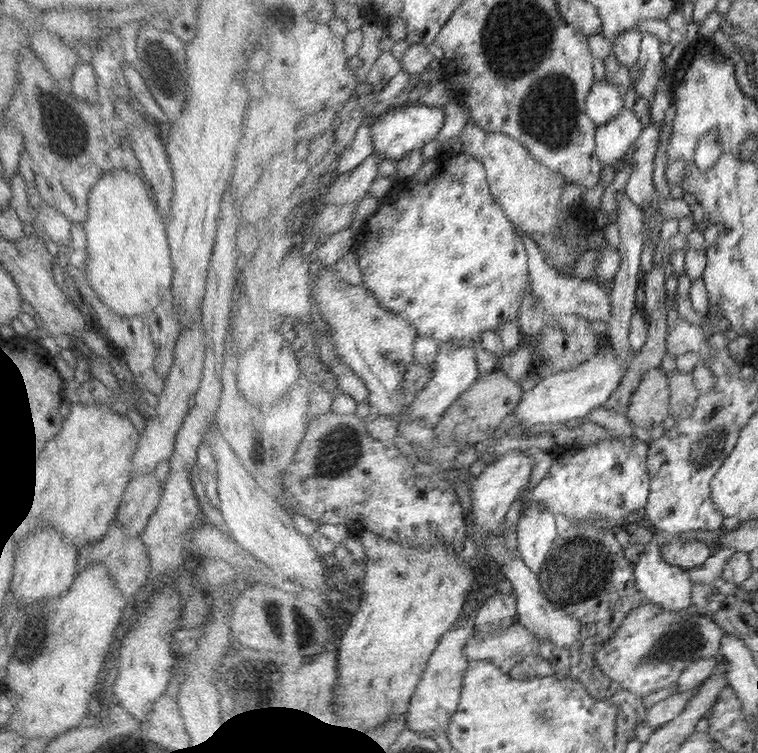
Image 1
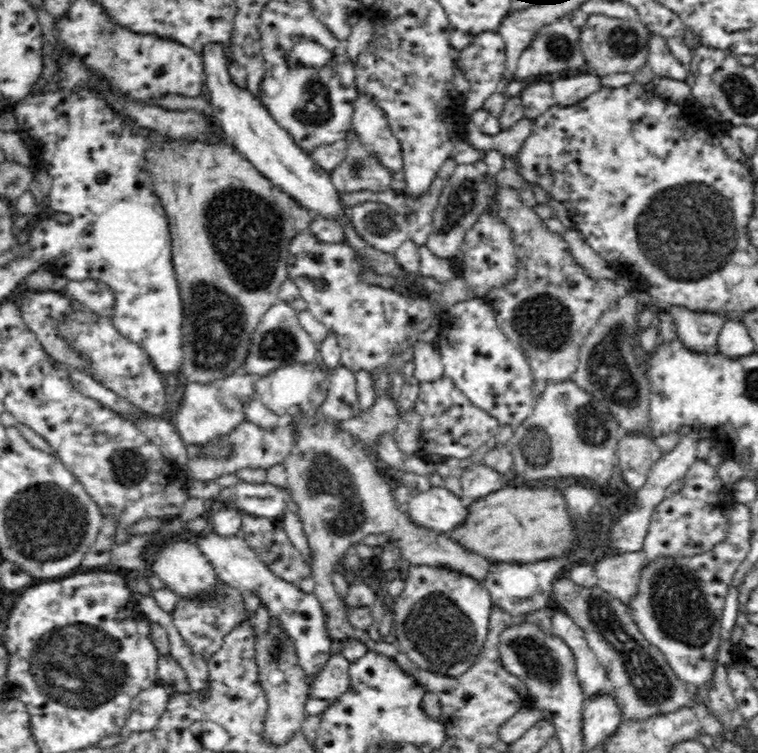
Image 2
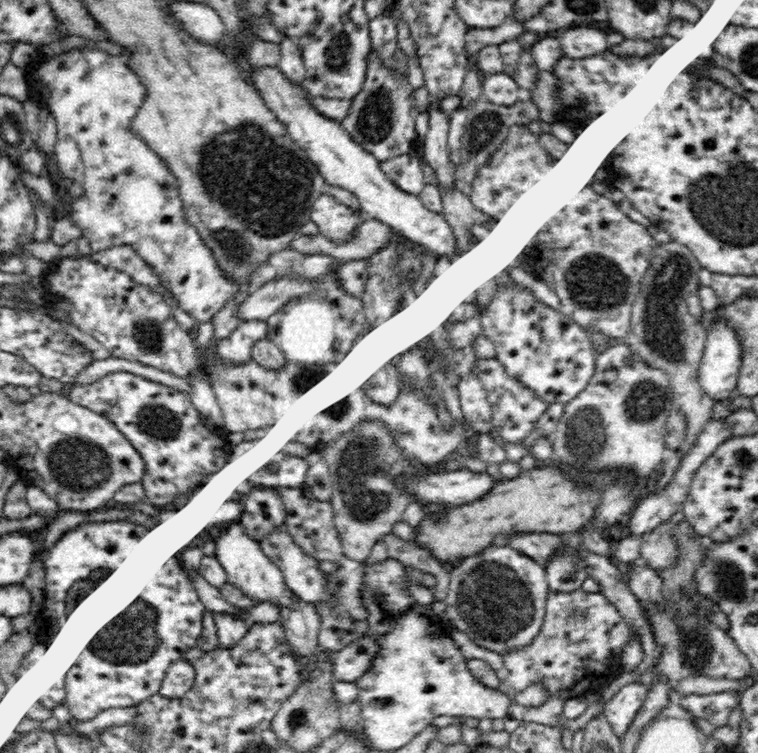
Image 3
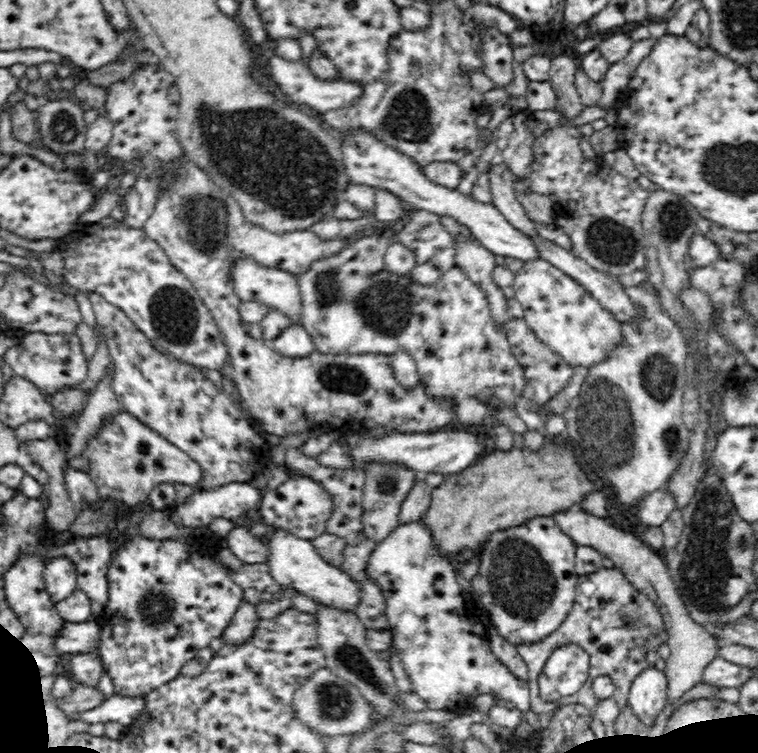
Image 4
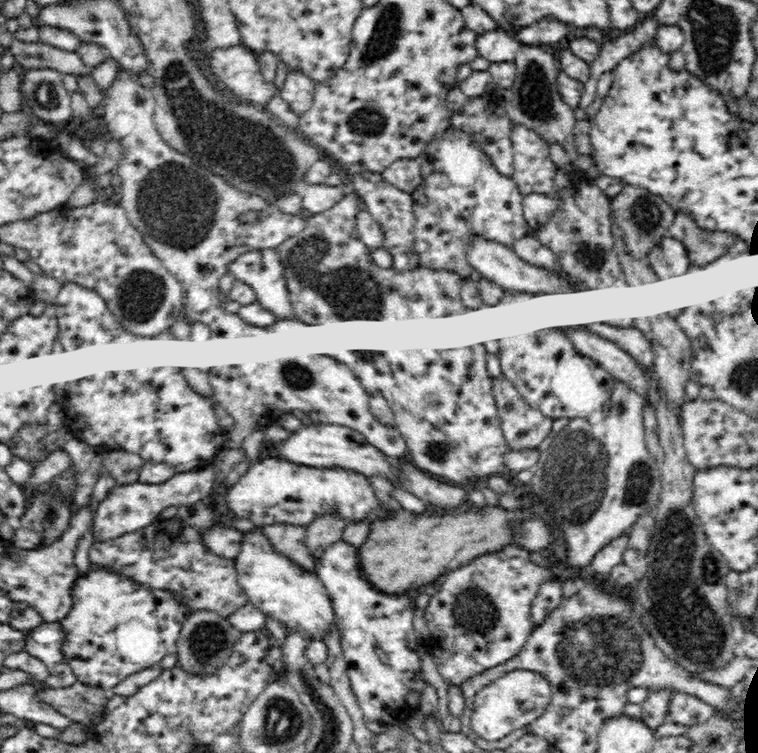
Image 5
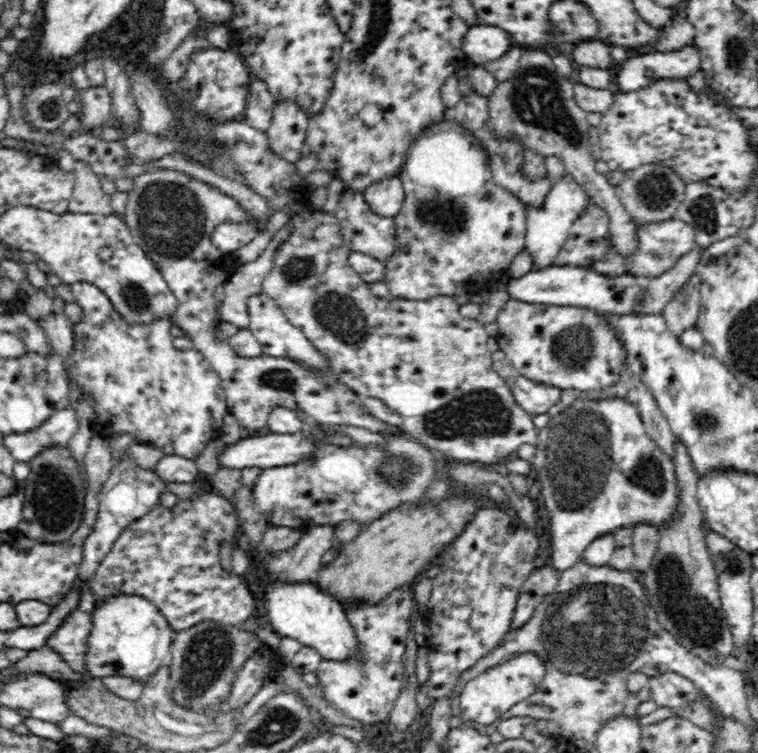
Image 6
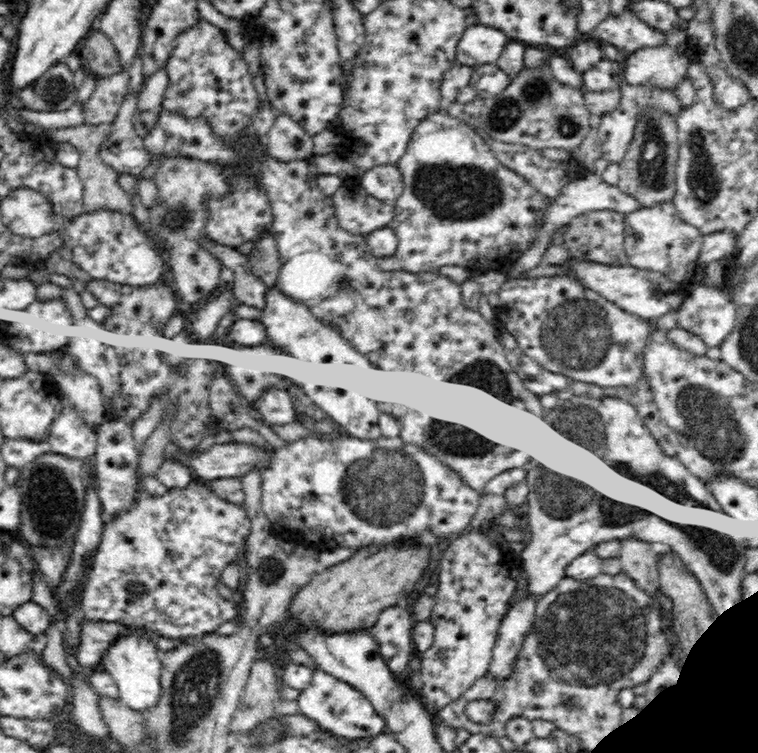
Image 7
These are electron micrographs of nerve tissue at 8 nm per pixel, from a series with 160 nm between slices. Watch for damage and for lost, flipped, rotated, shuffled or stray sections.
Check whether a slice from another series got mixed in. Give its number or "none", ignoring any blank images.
1

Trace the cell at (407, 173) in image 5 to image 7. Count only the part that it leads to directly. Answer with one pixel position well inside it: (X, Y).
(386, 182)

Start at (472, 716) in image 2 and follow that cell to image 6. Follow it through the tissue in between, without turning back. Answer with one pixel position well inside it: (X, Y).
(596, 628)

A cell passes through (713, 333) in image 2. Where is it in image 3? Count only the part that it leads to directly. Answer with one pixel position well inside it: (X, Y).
(747, 315)

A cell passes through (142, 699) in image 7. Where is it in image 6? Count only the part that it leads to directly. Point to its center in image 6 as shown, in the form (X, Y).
(129, 637)

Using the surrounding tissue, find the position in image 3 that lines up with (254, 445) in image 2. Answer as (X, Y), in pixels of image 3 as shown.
(278, 406)

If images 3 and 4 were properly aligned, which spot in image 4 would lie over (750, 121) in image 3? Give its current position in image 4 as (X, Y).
(755, 90)

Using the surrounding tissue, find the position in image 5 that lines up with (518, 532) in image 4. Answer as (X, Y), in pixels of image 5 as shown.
(478, 568)

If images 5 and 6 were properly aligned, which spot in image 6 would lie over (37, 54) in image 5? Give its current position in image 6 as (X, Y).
(37, 78)

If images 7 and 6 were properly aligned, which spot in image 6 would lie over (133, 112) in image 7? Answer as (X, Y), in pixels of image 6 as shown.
(129, 120)

